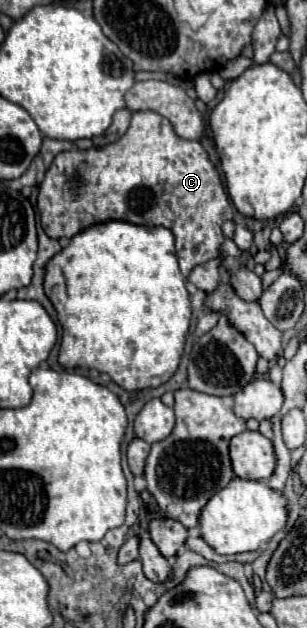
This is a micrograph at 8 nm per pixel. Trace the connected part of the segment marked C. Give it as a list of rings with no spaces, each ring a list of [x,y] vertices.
[[[136,111],[130,119],[128,131],[116,143],[110,143],[106,147],[92,147],[86,151],[72,149],[58,153],[54,163],[46,171],[38,191],[38,211],[42,219],[42,229],[52,239],[72,239],[90,225],[106,221],[126,221],[142,227],[168,227],[176,237],[176,255],[180,271],[186,279],[196,265],[216,259],[224,243],[222,223],[226,219],[232,219],[230,205],[226,201],[228,195],[224,191],[220,173],[216,171],[202,143],[178,137],[170,121],[156,111]]]

